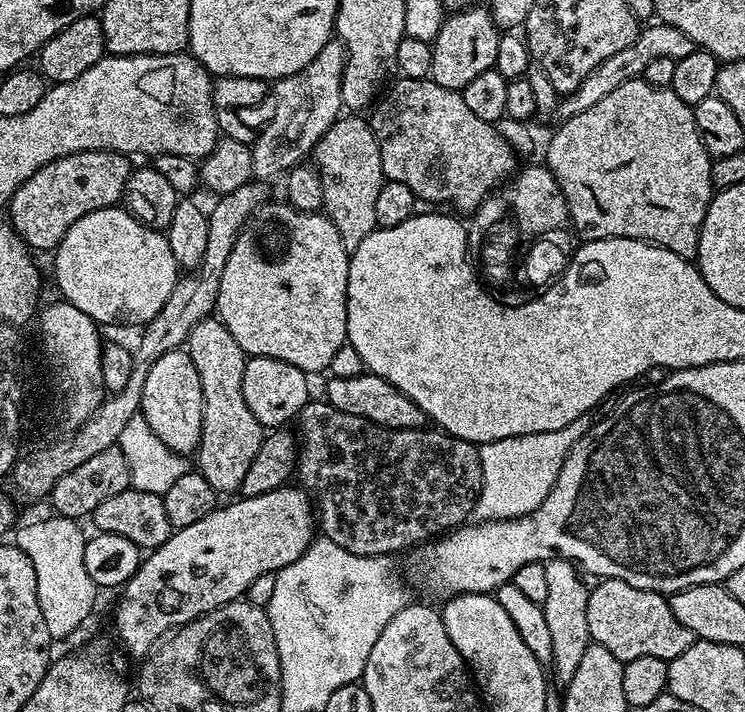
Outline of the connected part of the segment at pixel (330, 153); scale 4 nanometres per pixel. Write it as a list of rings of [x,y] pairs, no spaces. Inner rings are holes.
[[[344,114],[322,134],[314,149],[314,167],[322,184],[323,211],[334,222],[344,247],[357,248],[368,235],[376,231],[378,225],[374,218],[374,205],[378,190],[384,185],[382,154],[372,133],[372,125],[360,114]]]

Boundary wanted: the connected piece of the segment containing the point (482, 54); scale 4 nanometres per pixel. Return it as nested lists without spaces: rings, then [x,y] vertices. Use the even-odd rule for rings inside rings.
[[[473,6],[453,11],[443,21],[440,32],[431,42],[430,79],[438,86],[446,86],[455,92],[470,86],[470,81],[478,78],[478,74],[496,67],[501,35],[501,29],[496,27],[492,13],[487,7]]]

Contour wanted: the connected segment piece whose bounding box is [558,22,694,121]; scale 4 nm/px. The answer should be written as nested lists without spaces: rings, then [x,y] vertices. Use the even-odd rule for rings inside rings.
[[[652,22],[641,27],[636,40],[630,46],[626,46],[626,50],[618,50],[618,54],[610,54],[610,58],[606,58],[606,62],[602,62],[602,66],[598,66],[586,76],[582,86],[578,86],[578,90],[567,93],[559,101],[559,119],[561,121],[569,120],[574,118],[574,114],[582,114],[582,110],[590,110],[590,106],[595,106],[601,98],[606,98],[606,94],[610,94],[615,88],[622,86],[622,82],[637,79],[644,73],[648,63],[654,62],[658,58],[681,60],[686,58],[686,54],[693,51],[692,39],[686,34],[682,34],[682,30],[678,30],[674,26],[663,22]]]

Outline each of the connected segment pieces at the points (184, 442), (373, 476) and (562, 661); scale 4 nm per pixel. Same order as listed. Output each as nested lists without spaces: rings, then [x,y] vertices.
[[[177,350],[162,354],[162,358],[158,358],[154,366],[150,366],[150,374],[146,374],[146,386],[142,386],[139,415],[146,418],[152,433],[162,442],[166,442],[170,450],[192,454],[200,447],[202,382],[187,351]]]
[[[316,398],[309,399],[308,405],[301,410],[298,417],[299,424],[300,432],[298,431],[298,455],[295,470],[299,487],[303,488],[314,501],[318,528],[319,531],[320,528],[324,531],[321,532],[323,539],[342,546],[342,550],[350,550],[350,554],[358,554],[359,556],[391,557],[392,552],[400,552],[403,548],[410,547],[411,544],[421,545],[423,542],[431,541],[451,529],[461,527],[475,513],[476,500],[482,490],[482,462],[477,445],[466,442],[457,436],[451,436],[443,430],[433,430],[428,426],[423,428],[383,428],[366,418],[358,418],[358,414],[342,414],[342,410],[330,406],[323,399],[316,400]]]
[[[554,559],[544,564],[546,570],[547,593],[546,602],[542,605],[546,614],[546,627],[550,630],[550,646],[552,647],[552,663],[550,672],[556,675],[560,686],[566,686],[574,678],[578,670],[578,662],[582,654],[586,654],[592,639],[590,626],[586,622],[586,602],[589,585],[584,585],[585,577],[581,569],[573,561]]]

